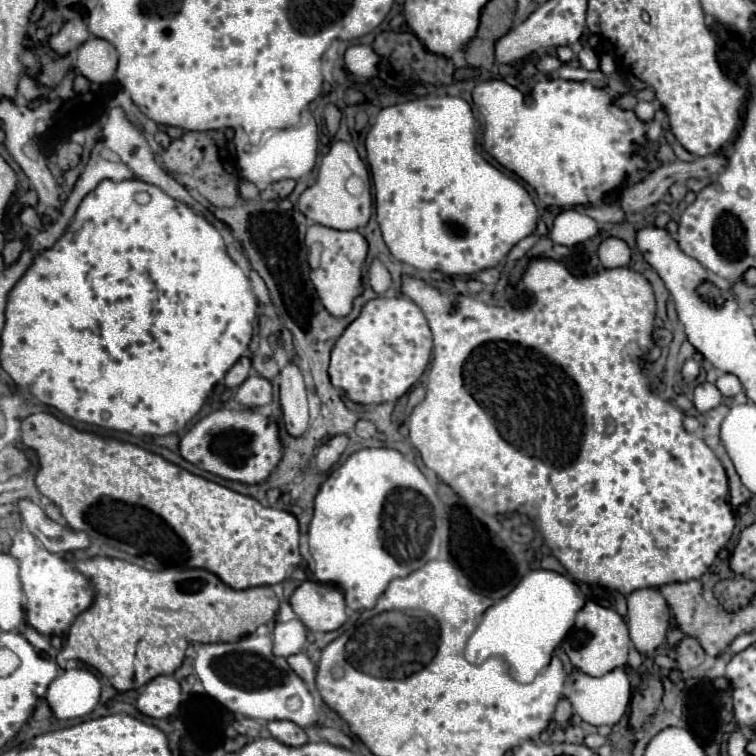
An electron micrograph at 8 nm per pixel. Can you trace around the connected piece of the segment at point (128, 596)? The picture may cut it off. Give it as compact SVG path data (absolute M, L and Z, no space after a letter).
M96 557L96 559L88 559L88 561L80 561L78 565L78 571L82 571L88 579L92 579L94 587L96 587L96 599L92 603L90 609L86 609L84 613L80 613L76 617L76 621L72 623L74 625L74 631L72 627L68 629L68 637L66 637L66 643L62 647L62 651L58 653L58 663L66 663L68 659L80 659L84 661L86 665L92 665L94 669L98 669L102 675L108 677L108 681L118 689L118 691L130 691L130 689L140 689L142 685L146 685L150 679L158 677L158 675L172 675L180 665L182 665L182 659L184 659L184 647L194 641L194 643L232 643L232 641L238 641L250 633L254 633L260 625L272 621L280 609L280 601L276 597L276 593L270 589L270 587L250 587L250 589L242 589L242 591L236 591L232 587L228 587L226 583L222 583L214 573L210 571L204 571L204 569L164 569L164 571L148 571L140 565L134 565L134 563L128 563L128 561L120 561L120 559L106 559L106 557Z

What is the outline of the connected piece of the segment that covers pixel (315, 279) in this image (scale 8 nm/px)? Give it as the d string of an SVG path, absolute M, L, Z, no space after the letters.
M312 225L306 233L306 245L312 245L312 243L322 243L320 265L310 275L310 279L316 287L316 293L320 297L322 305L334 317L344 317L352 309L354 297L358 297L362 293L360 267L362 267L362 263L366 259L366 251L368 251L366 239L358 231L336 231L336 229L328 229L324 225Z

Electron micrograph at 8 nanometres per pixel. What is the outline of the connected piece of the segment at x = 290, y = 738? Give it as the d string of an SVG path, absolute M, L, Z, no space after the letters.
M270 721L268 723L268 731L274 739L286 743L286 745L302 745L308 741L306 731L302 727L298 727L294 721Z

